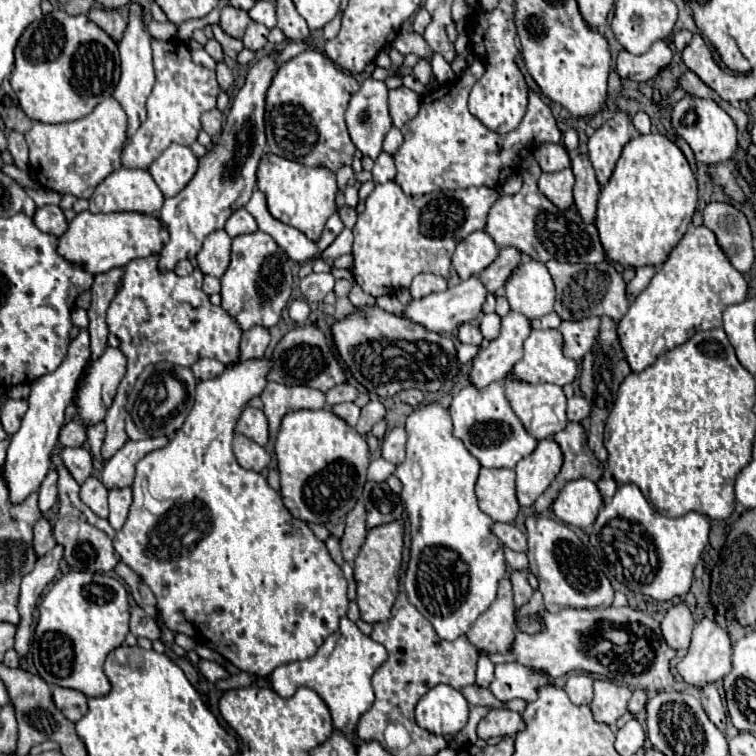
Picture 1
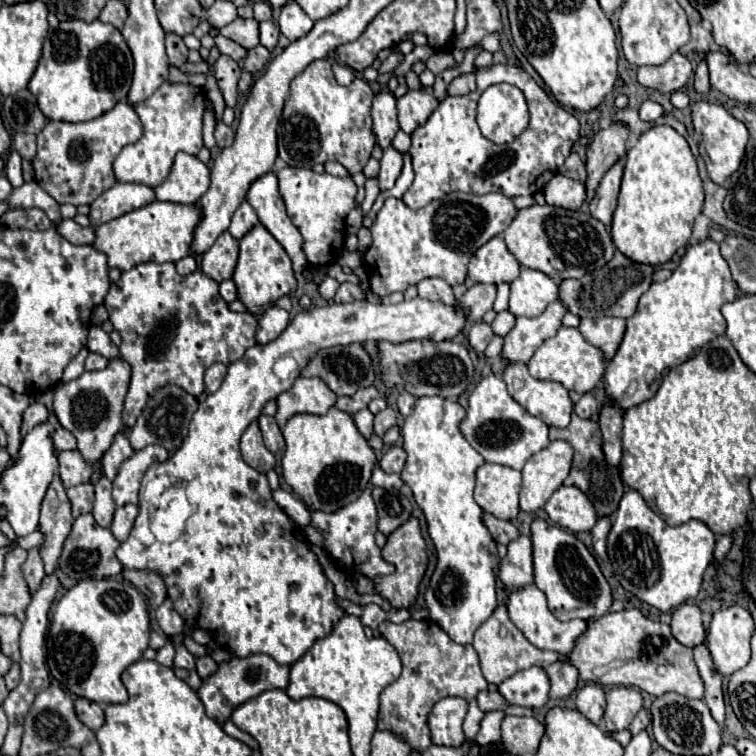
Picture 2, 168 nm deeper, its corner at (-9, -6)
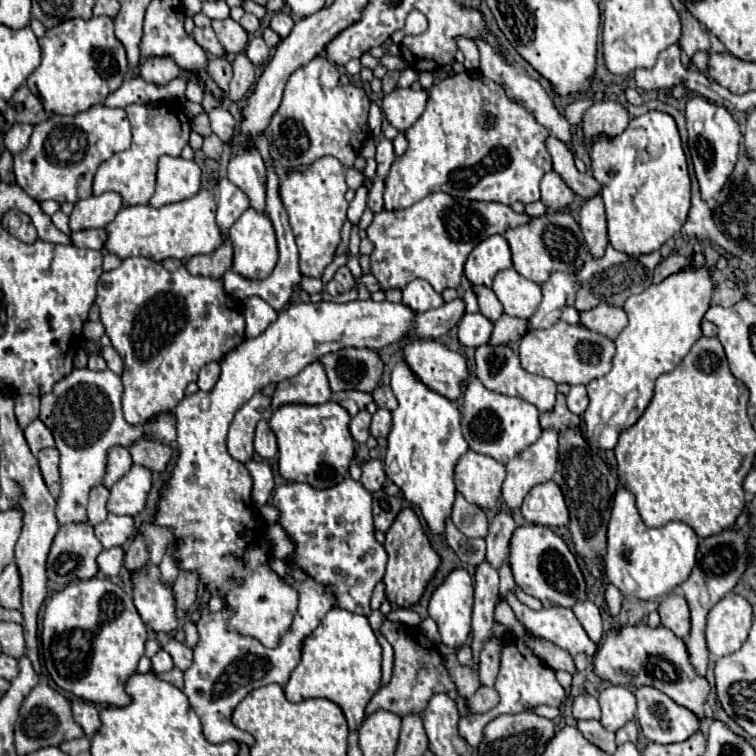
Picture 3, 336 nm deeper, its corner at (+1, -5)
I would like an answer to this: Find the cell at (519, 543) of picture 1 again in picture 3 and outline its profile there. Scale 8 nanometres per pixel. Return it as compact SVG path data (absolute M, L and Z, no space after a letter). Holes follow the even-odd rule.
M457 493L455 497L453 509L451 509L451 521L467 537L485 537L489 531L485 513L477 505L469 503L461 493Z

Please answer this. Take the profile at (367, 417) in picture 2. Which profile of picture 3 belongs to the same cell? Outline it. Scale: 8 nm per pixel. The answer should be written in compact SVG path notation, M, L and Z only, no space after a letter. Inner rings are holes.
M367 409L359 411L353 419L351 419L351 435L357 443L365 443L369 437L369 425L371 425L371 415Z

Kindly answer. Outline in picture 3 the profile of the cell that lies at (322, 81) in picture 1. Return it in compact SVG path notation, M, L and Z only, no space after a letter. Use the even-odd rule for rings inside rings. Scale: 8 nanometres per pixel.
M321 55L313 57L289 77L283 101L265 131L269 139L269 155L275 163L299 167L331 155L339 159L345 169L353 167L353 161L369 135L367 111L371 101L361 87L353 83L341 85L339 77L341 73L337 65Z

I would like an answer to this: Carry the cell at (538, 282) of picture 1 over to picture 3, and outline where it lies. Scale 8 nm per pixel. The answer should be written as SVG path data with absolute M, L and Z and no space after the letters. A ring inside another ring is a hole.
M513 267L503 269L495 275L493 291L501 301L505 313L511 317L529 319L541 303L541 287L519 275Z

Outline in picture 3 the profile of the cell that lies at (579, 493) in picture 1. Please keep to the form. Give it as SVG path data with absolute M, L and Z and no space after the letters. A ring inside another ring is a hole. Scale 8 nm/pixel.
M553 481L535 485L521 505L521 515L525 521L545 527L561 527L569 523L569 511L561 489Z

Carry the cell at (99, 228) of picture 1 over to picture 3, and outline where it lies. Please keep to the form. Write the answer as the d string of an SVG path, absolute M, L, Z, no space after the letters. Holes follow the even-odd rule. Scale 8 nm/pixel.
M201 189L197 195L179 203L169 203L161 209L155 209L151 205L123 207L117 213L115 221L105 227L105 231L109 233L105 249L117 253L121 259L141 255L153 261L163 261L167 257L187 261L201 253L213 253L225 241L223 231L215 223L215 209L217 201L211 189Z

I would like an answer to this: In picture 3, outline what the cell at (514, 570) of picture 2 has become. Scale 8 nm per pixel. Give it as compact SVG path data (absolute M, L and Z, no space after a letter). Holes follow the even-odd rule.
M499 511L495 519L489 523L489 535L485 537L487 541L487 561L499 569L501 563L507 561L509 555L509 539L515 531L515 521L509 513Z

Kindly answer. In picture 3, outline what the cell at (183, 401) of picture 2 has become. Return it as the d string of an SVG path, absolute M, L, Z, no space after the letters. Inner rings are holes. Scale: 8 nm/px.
M141 441L137 445L133 445L131 449L131 457L135 465L147 467L153 473L163 473L171 461L171 447L165 447L163 443L157 441Z

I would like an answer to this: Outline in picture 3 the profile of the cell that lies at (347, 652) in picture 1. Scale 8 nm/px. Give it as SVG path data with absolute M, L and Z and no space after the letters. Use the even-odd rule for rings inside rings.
M333 609L303 641L301 663L285 685L285 695L291 703L325 697L343 709L349 729L357 729L365 719L369 699L377 693L381 683L381 653L383 649L369 627L367 617L353 615L345 609Z

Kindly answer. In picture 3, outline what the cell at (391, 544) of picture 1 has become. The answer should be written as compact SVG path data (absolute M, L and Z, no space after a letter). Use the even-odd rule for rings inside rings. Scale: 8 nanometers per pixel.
M405 507L399 511L397 519L393 521L391 529L387 531L387 539L385 539L385 549L389 553L389 563L387 563L387 573L385 573L385 595L387 601L409 609L411 605L415 605L421 595L425 593L429 581L435 577L435 571L441 565L441 557L439 553L433 549L429 537L423 531L423 525L417 517L417 513L411 507Z

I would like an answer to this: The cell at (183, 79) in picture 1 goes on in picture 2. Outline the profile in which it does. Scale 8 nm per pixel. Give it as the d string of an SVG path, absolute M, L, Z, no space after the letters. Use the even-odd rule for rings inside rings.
M169 80L143 104L137 104L135 112L143 122L143 136L135 144L123 148L115 158L113 170L117 182L137 182L155 188L167 178L177 152L197 154L203 148L201 126L207 110L205 104L207 96L203 88L193 84L171 84Z

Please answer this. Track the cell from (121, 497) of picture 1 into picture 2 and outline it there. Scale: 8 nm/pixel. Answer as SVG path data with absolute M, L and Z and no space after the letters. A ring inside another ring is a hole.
M125 504L125 506L119 506L115 510L115 518L113 518L113 524L111 524L111 532L117 540L125 540L133 528L133 520L137 516L137 506L135 504Z

